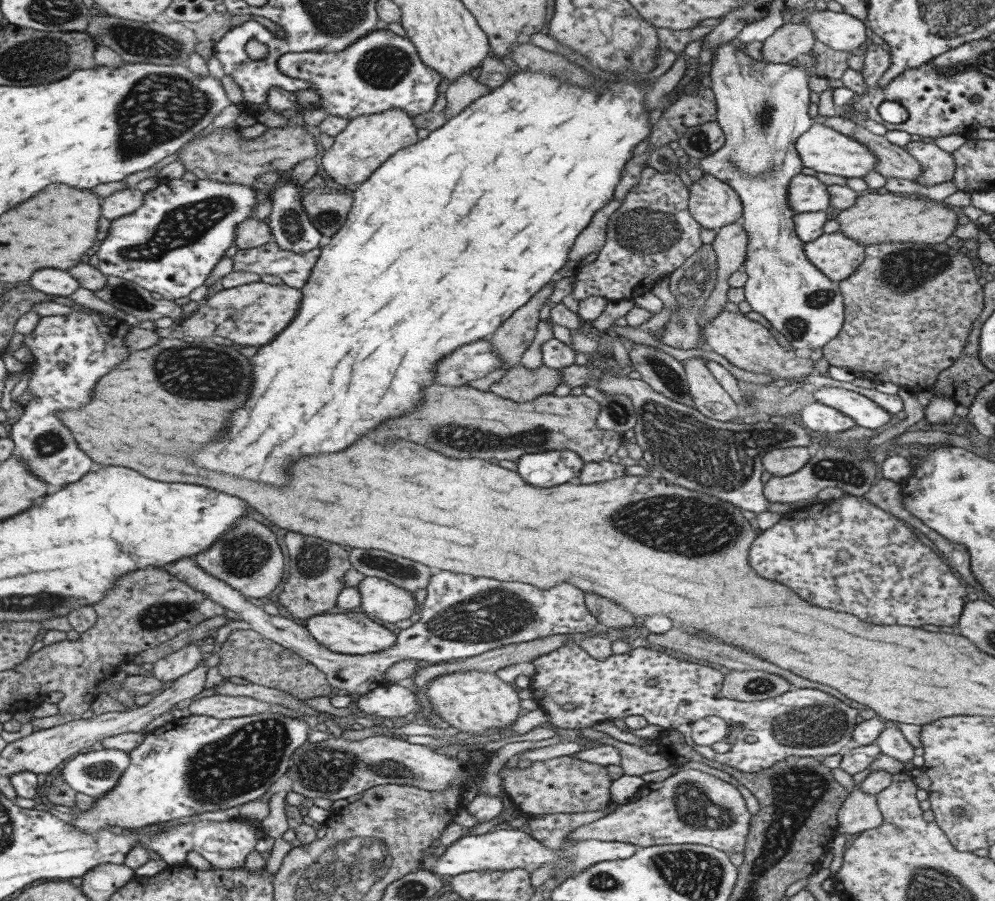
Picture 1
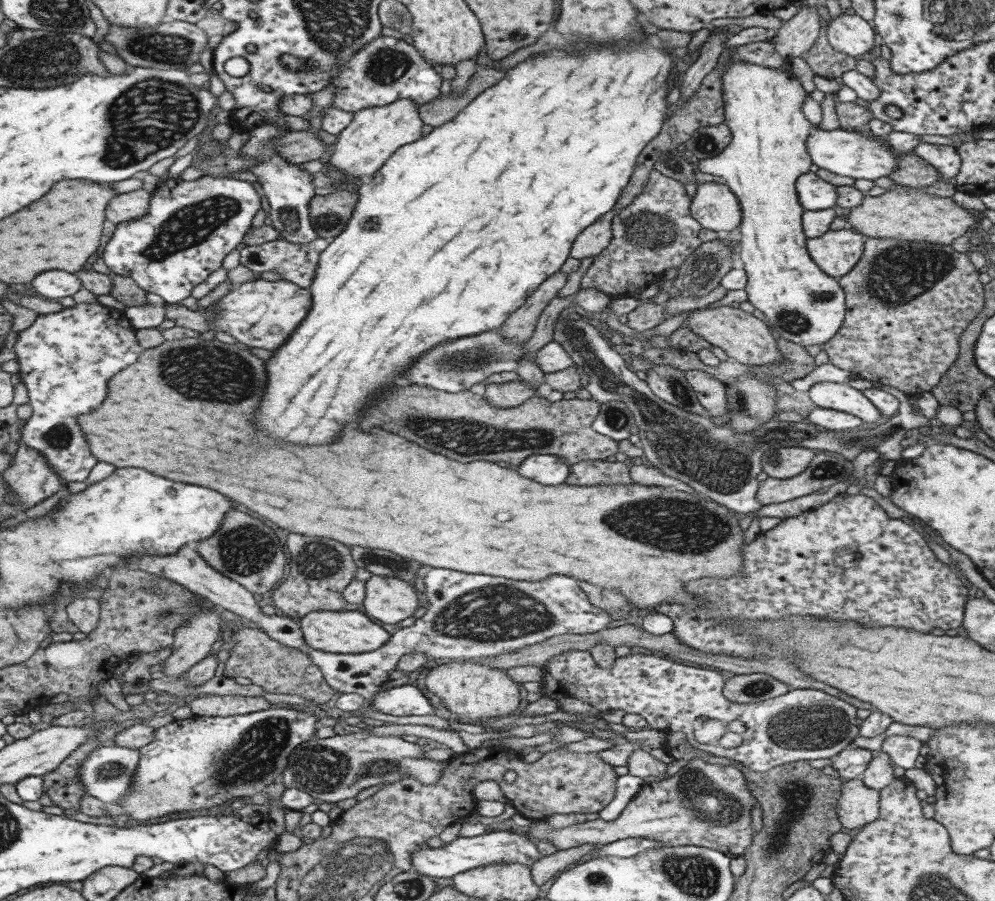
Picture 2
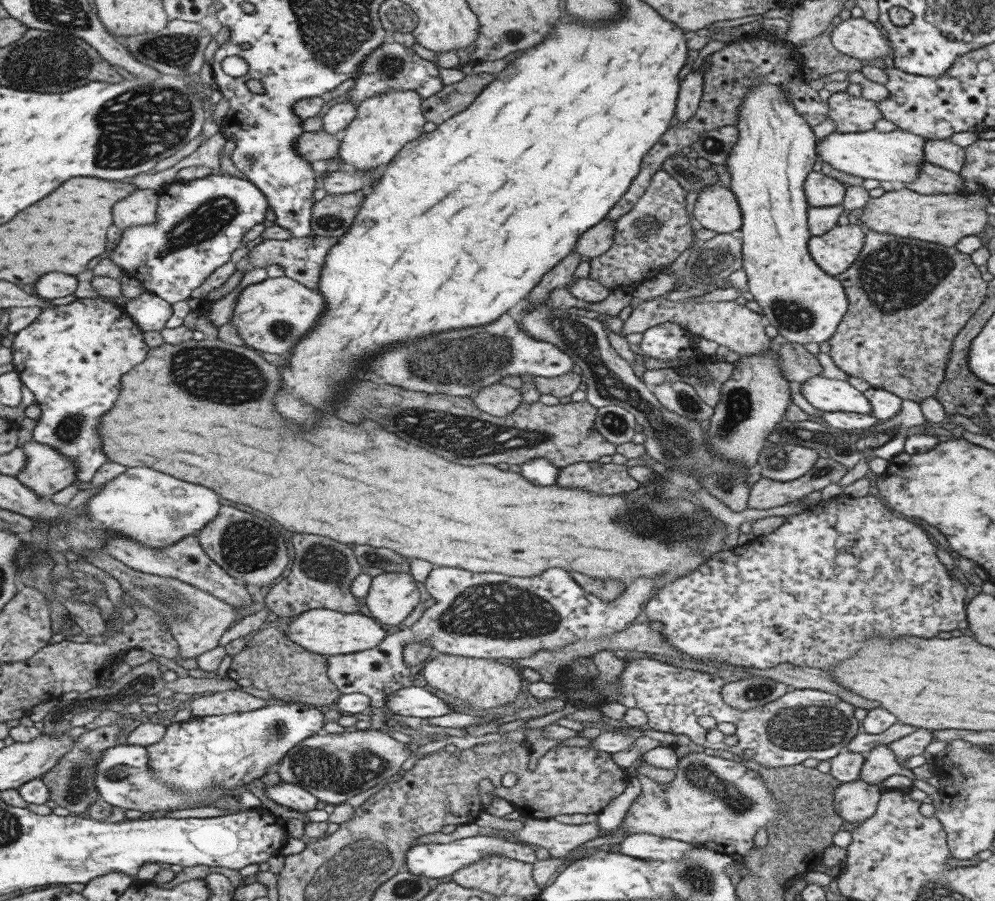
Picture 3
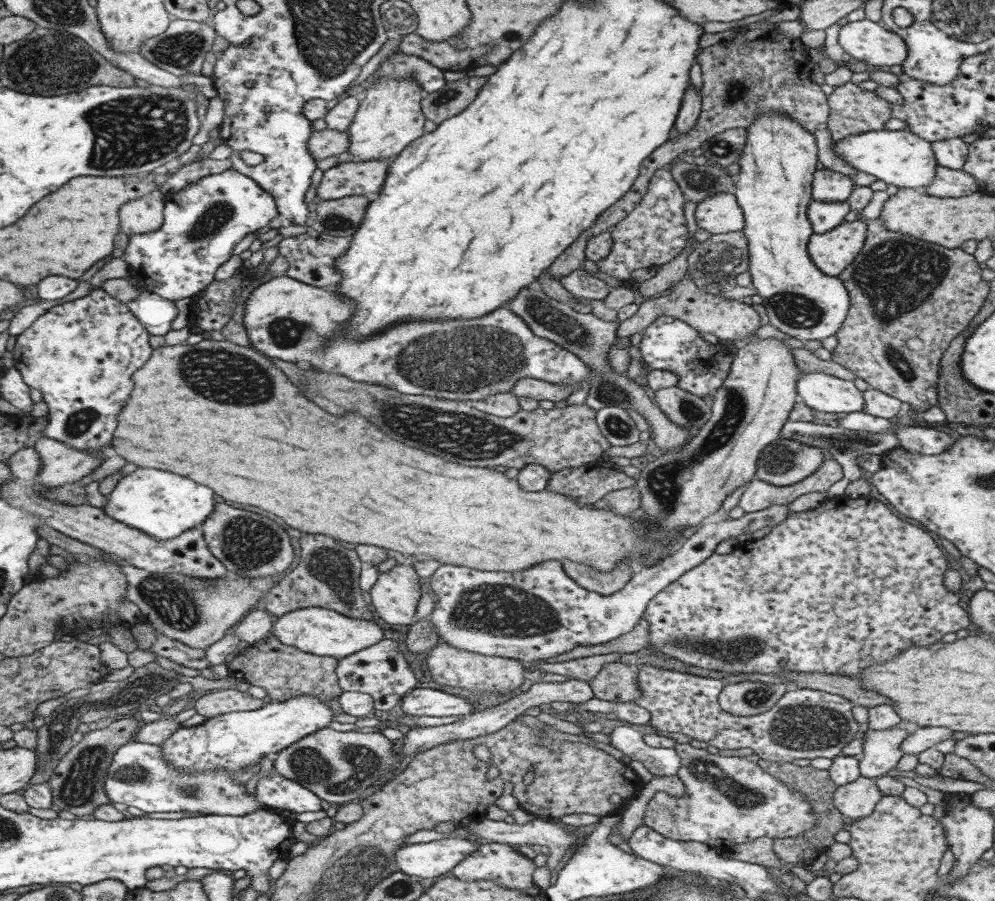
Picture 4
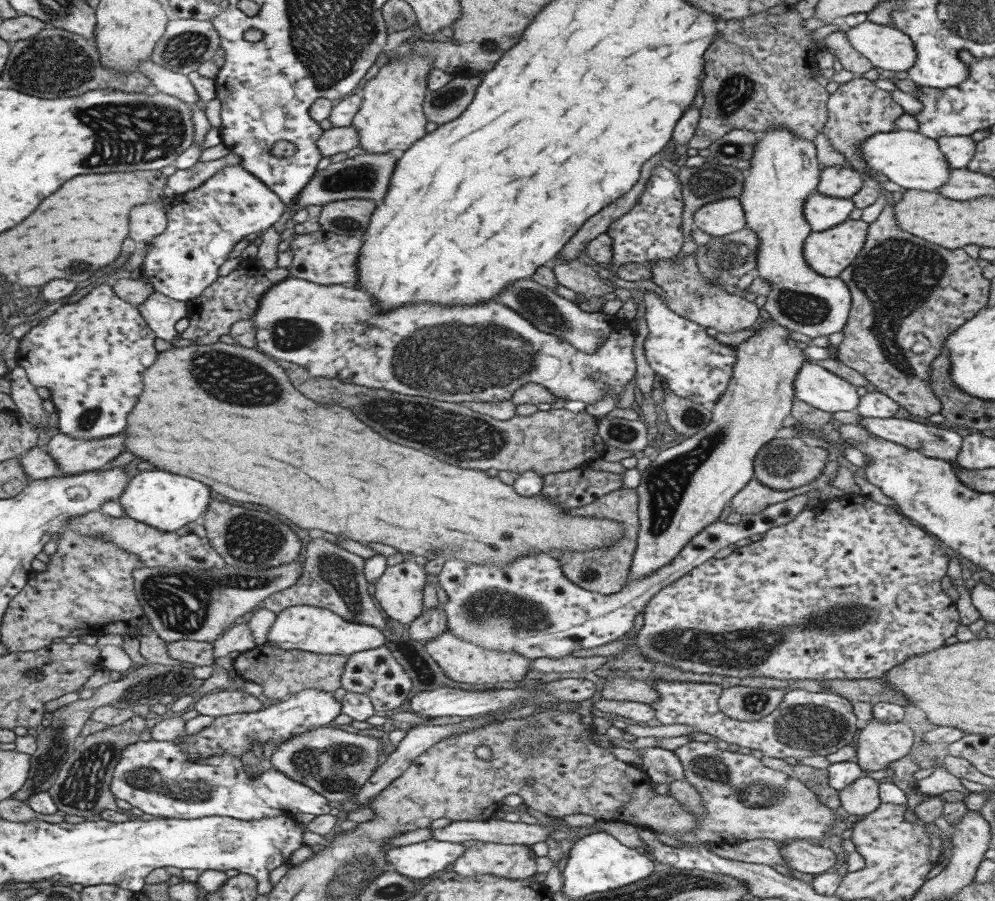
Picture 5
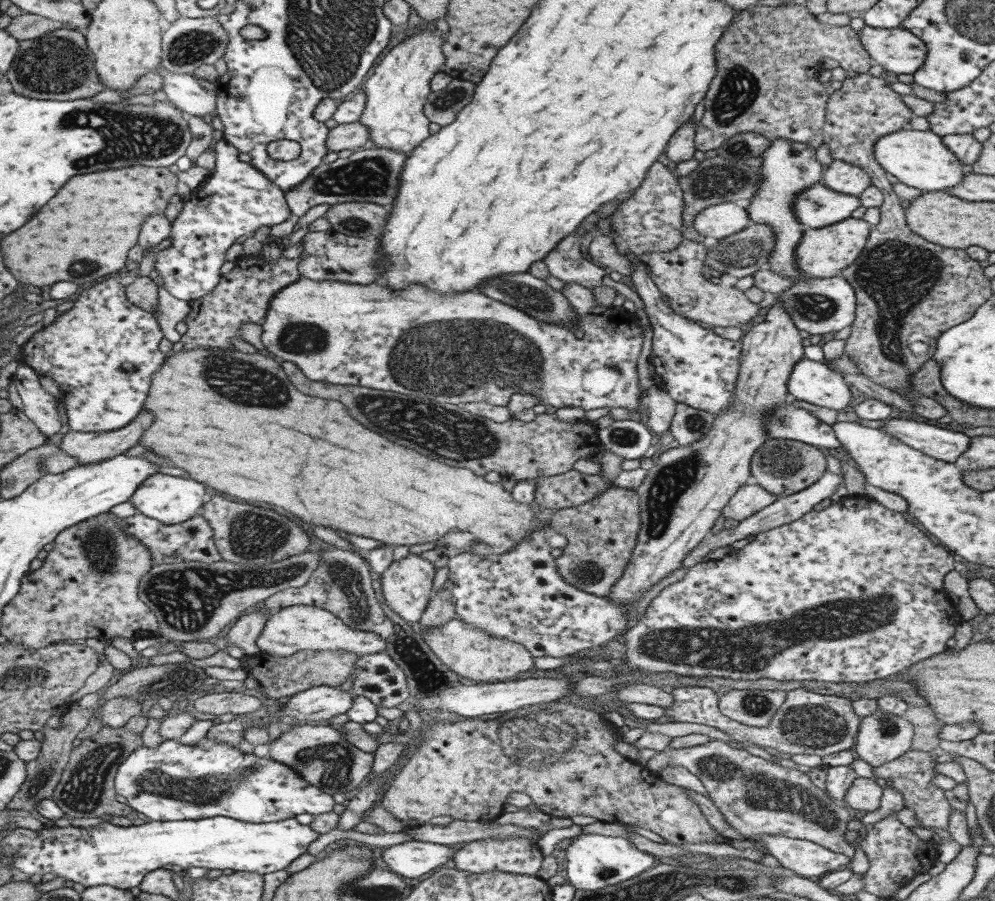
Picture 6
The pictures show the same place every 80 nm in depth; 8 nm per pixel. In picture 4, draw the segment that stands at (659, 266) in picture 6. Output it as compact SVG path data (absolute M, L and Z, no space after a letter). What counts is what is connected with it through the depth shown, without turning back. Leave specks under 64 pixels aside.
M688 272L684 273L682 279L676 282L671 288L669 295L660 296L655 299L638 299L638 309L636 312L629 316L629 318L623 320L623 322L619 323L616 330L616 337L630 337L635 333L641 334L649 324L653 323L658 316L664 314L665 316L672 316L673 318L677 318L678 320L684 321L689 325L689 327L693 328L697 333L702 335L713 335L718 340L736 340L735 344L743 345L745 342L750 342L752 339L749 337L751 333L754 333L760 327L759 324L759 316L755 313L755 310L750 305L746 303L742 303L740 300L732 300L725 299L720 295L715 295L715 304L711 302L711 296L707 296L705 290L702 287L697 287L695 280L690 277Z

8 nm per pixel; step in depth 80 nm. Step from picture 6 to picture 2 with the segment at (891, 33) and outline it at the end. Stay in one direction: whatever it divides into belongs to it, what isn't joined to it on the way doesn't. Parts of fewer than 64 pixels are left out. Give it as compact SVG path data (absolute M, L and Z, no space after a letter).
M855 13L829 17L825 32L827 42L833 50L855 58L869 52L878 42L871 23Z

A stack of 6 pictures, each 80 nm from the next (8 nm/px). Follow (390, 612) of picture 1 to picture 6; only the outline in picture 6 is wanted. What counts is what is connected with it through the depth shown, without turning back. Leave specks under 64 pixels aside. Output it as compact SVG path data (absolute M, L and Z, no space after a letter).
M409 553L404 558L393 561L380 574L380 588L384 604L387 604L399 618L403 618L407 622L418 621L428 603L433 576L435 576L435 568L432 563L421 559L415 553Z

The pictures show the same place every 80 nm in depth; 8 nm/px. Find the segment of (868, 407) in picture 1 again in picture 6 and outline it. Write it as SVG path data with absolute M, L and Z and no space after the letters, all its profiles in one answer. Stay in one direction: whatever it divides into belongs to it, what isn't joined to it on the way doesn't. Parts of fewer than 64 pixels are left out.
M804 356L790 370L787 390L790 398L836 411L847 408L852 400L839 373L823 362L811 361Z

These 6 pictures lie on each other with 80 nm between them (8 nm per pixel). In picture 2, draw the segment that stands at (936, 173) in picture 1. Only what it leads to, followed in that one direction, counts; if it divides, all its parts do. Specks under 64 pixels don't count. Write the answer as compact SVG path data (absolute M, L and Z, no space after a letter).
M920 142L912 152L930 164L938 172L940 180L952 181L958 173L960 158L954 147Z

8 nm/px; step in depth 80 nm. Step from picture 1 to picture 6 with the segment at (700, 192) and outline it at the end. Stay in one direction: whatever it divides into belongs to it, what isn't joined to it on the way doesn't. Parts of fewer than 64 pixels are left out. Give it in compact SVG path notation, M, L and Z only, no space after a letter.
M741 203L713 204L693 218L691 227L702 237L724 239L740 232L750 223L747 211Z

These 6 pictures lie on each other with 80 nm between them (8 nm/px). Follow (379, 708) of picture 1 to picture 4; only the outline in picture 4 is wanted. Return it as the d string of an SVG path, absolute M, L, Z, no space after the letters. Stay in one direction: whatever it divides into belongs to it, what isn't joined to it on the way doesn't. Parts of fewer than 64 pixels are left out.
M414 688L401 698L397 707L401 708L405 716L453 716L461 718L473 714L473 710L477 706L477 703L471 703L466 699L437 690Z

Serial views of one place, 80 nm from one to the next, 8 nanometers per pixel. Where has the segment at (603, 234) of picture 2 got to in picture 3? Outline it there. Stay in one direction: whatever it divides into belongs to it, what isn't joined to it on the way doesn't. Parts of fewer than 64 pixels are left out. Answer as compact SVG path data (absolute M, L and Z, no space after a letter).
M601 220L591 229L583 232L574 242L573 253L579 256L585 256L590 260L601 256L609 250L612 243L613 223L609 220Z

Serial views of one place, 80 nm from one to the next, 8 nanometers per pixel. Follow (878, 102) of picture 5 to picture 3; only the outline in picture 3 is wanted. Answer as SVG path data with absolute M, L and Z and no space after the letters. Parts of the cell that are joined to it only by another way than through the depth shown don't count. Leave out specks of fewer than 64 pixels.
M845 91L831 93L827 100L828 117L834 122L834 131L865 132L882 119L876 102L862 96L855 98Z

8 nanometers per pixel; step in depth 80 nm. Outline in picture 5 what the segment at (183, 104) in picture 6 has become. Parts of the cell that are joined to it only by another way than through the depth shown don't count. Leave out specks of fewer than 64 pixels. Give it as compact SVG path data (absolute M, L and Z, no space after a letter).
M151 59L141 61L138 68L154 82L154 86L158 91L176 96L178 99L185 101L185 104L193 107L194 110L197 110L199 107L202 108L205 104L197 98L193 86L189 83L185 74L165 69L155 64Z

